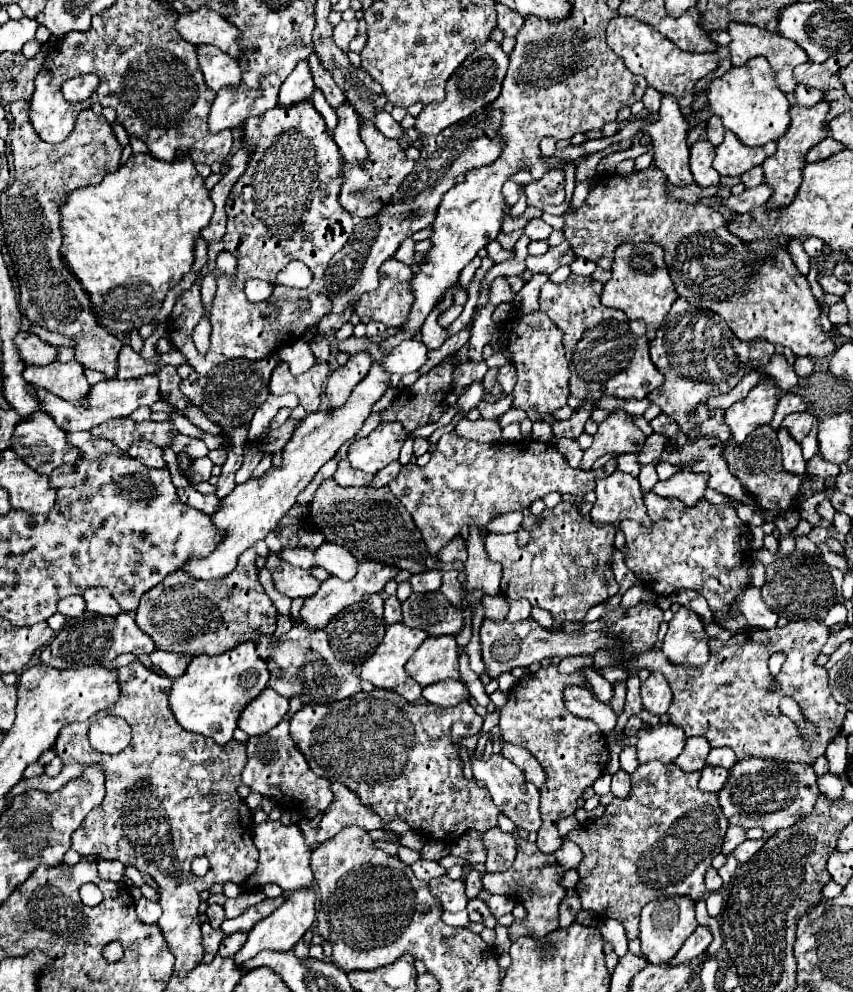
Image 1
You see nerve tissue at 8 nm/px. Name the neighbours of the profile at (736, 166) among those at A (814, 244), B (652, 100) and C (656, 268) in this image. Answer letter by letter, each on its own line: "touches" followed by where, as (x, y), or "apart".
A: apart
B: apart
C: apart

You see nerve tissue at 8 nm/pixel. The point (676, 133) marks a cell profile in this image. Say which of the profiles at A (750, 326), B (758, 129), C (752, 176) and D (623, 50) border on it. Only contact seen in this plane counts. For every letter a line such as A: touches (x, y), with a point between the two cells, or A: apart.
A: touches (660, 170)
B: apart
C: apart
D: touches (674, 97)

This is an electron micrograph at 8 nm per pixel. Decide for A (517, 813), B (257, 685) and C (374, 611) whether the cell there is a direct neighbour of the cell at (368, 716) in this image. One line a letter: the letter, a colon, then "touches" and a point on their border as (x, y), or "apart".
A: touches (492, 799)
B: apart
C: apart

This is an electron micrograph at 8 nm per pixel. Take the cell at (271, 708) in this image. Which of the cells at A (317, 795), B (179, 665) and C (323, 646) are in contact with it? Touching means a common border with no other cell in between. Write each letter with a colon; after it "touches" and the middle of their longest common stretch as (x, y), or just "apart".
A: touches (270, 729)
B: apart
C: touches (278, 693)

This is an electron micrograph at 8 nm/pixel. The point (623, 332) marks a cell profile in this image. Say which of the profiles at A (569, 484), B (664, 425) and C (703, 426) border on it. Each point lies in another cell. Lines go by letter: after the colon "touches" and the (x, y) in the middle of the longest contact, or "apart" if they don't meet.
A: apart
B: apart
C: touches (656, 369)

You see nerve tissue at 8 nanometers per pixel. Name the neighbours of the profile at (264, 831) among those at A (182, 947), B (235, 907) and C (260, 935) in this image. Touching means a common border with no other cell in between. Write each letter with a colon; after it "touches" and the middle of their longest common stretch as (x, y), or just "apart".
A: touches (257, 854)
B: touches (252, 890)
C: touches (301, 889)

